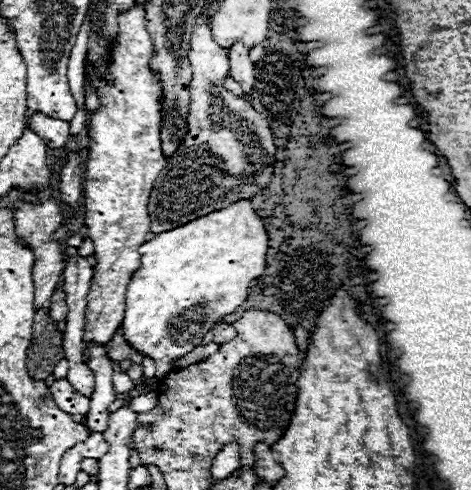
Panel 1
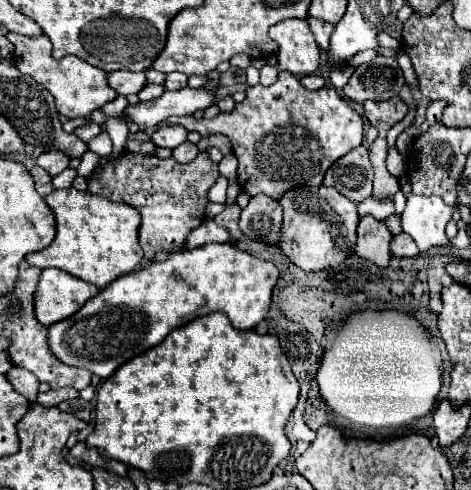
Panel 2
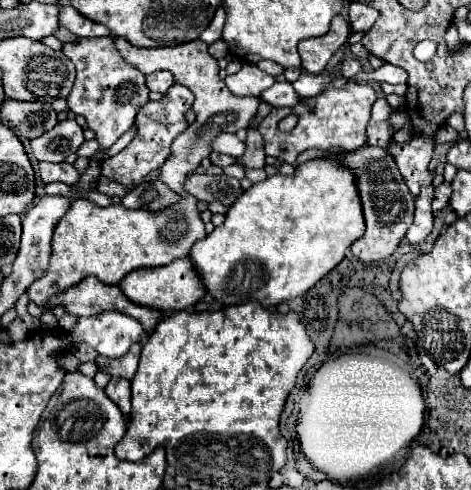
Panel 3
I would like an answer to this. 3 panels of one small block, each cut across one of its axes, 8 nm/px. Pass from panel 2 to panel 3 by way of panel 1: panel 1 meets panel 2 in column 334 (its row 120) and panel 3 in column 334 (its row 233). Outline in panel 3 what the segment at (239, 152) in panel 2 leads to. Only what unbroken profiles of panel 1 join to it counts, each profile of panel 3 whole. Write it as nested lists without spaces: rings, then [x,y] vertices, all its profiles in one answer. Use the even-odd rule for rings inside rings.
[[[348,82],[342,88],[328,88],[324,94],[318,94],[314,98],[300,98],[296,108],[272,108],[272,112],[260,122],[258,132],[264,138],[264,150],[268,156],[274,156],[280,162],[292,164],[292,160],[302,154],[304,150],[318,148],[344,148],[344,150],[356,150],[366,144],[366,124],[370,120],[370,108],[376,102],[378,94],[368,84],[356,84]],[[296,114],[298,124],[292,132],[284,134],[278,130],[280,118]]]

